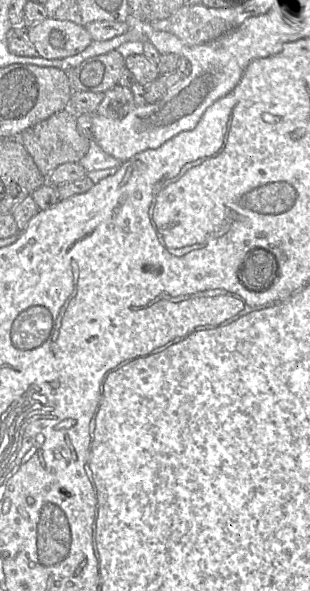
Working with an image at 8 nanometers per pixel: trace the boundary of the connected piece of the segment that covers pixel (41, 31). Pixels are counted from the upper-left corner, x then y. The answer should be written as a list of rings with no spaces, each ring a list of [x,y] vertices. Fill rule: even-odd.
[[[48,17],[28,27],[27,33],[37,55],[45,59],[75,55],[93,41],[84,26]]]

